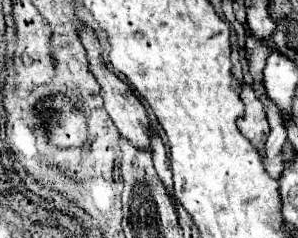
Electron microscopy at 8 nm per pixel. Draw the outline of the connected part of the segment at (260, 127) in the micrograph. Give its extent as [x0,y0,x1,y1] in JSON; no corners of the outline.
[236,81,270,149]

